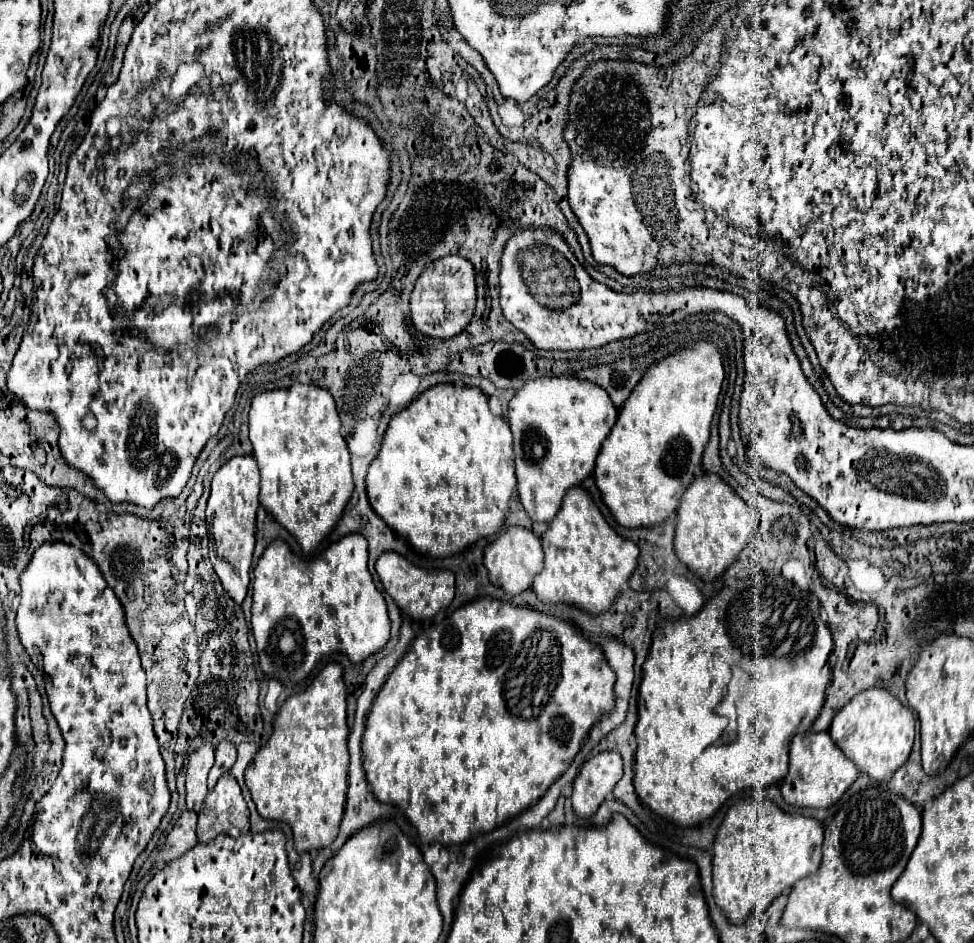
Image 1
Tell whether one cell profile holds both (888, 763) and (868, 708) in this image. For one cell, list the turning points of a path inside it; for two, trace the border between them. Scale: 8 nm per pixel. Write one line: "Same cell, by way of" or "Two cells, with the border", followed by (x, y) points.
Same cell, by way of (889, 763)

